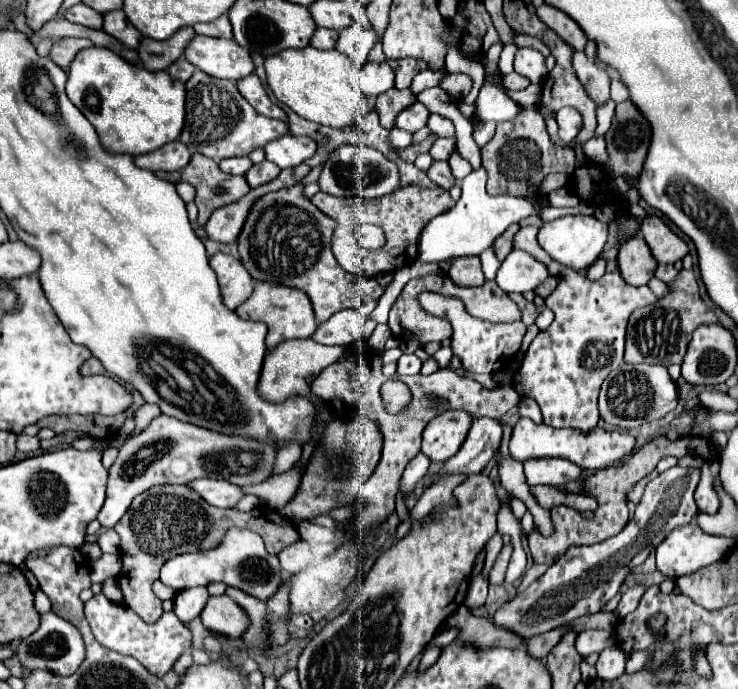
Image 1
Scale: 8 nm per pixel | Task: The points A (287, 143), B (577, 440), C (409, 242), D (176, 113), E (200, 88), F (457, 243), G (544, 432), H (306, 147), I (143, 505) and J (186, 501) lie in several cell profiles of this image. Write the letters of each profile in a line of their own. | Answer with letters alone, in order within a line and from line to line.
A H
B G
C
D
E
F
I J

